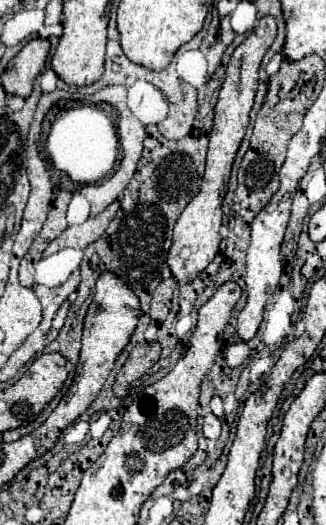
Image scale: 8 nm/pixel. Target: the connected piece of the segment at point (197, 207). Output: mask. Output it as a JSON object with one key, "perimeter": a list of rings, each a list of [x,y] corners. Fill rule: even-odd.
{"perimeter":[[[263,16],[259,20],[259,26],[233,50],[231,62],[225,70],[225,82],[219,90],[219,100],[215,104],[215,120],[213,120],[213,130],[209,134],[209,150],[207,150],[207,170],[203,176],[203,188],[201,192],[185,206],[181,212],[179,220],[175,222],[173,228],[173,246],[167,256],[167,264],[171,268],[173,278],[179,284],[189,284],[193,282],[215,258],[219,250],[219,226],[221,226],[221,202],[223,202],[223,192],[229,180],[231,164],[235,160],[235,154],[239,150],[239,144],[245,136],[247,124],[249,124],[249,112],[253,106],[253,98],[257,92],[257,74],[261,60],[269,46],[273,44],[277,34],[277,24],[273,16]]]}

